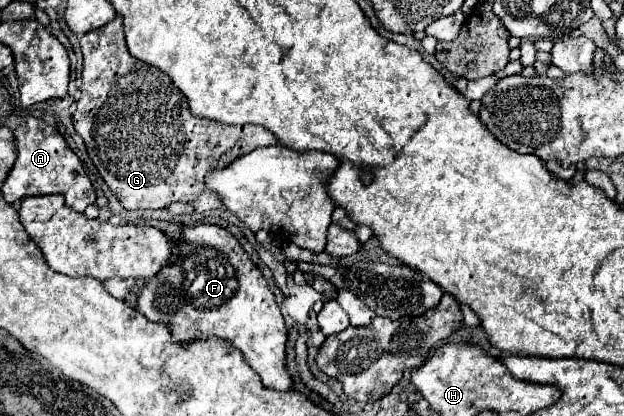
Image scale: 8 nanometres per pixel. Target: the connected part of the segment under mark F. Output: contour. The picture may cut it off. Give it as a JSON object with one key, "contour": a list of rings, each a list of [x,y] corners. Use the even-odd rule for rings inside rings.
{"contour":[[[200,223],[196,227],[182,227],[182,237],[172,245],[172,259],[168,261],[168,265],[164,265],[156,273],[156,277],[146,279],[144,285],[138,289],[138,311],[150,321],[168,325],[172,331],[172,339],[176,339],[178,343],[184,343],[196,337],[220,337],[232,343],[242,353],[244,361],[258,371],[262,383],[270,389],[288,391],[292,385],[292,379],[284,369],[286,325],[274,301],[274,295],[262,271],[252,263],[250,255],[242,249],[238,239],[220,225]],[[172,299],[184,299],[186,309],[176,309]]]}

